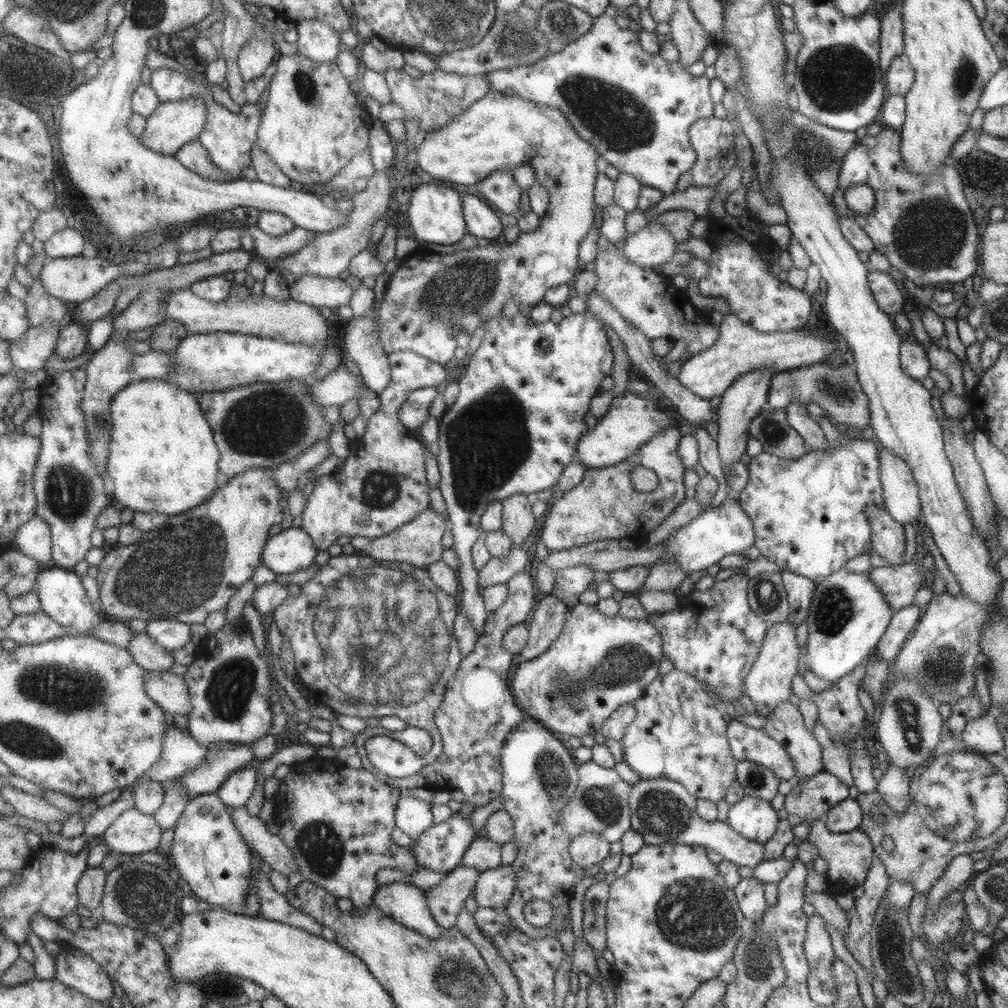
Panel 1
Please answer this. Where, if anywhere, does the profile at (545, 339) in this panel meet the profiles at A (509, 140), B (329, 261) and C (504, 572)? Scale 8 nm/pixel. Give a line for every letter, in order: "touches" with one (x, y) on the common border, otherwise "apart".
A: touches (489, 318)
B: apart
C: touches (477, 577)

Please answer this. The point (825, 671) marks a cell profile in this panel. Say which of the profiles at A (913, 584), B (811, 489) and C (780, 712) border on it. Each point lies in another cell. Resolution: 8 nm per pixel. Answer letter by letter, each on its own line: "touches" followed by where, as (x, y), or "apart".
A: touches (880, 591)
B: touches (829, 574)
C: apart

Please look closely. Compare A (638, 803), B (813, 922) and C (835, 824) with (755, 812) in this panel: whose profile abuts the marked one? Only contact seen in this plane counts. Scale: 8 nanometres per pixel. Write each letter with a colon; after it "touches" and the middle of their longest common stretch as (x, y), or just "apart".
A: touches (740, 834)
B: apart
C: apart

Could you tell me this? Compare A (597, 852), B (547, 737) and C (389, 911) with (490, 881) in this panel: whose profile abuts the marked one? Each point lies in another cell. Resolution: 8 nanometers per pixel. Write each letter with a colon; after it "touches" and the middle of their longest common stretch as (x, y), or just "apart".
A: apart
B: touches (514, 886)
C: apart

